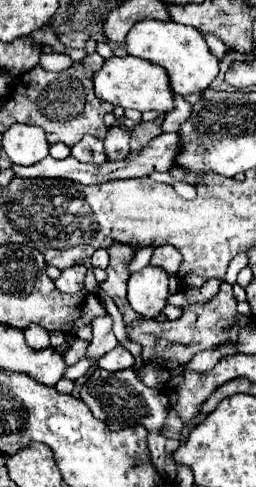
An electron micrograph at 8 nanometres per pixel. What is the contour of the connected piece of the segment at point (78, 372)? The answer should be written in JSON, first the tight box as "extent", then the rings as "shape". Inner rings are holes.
{"extent":[66,357,94,381],"shape":[[[84,357],[82,361],[78,361],[76,365],[72,365],[72,367],[68,369],[68,373],[66,373],[66,377],[74,381],[74,379],[78,379],[78,377],[82,377],[82,375],[84,375],[84,373],[86,373],[86,371],[88,371],[88,369],[92,367],[92,365],[94,365],[94,361],[88,361],[88,359]]]}

